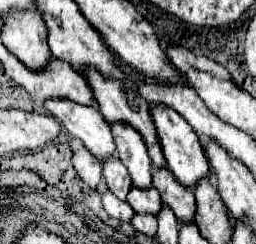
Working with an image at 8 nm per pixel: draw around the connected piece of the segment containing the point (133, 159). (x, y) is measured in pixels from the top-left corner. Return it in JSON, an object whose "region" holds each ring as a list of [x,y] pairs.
{"region":[[[112,122],[110,126],[118,158],[128,168],[132,182],[138,188],[152,186],[152,160],[148,158],[148,150],[142,136],[126,122]]]}

